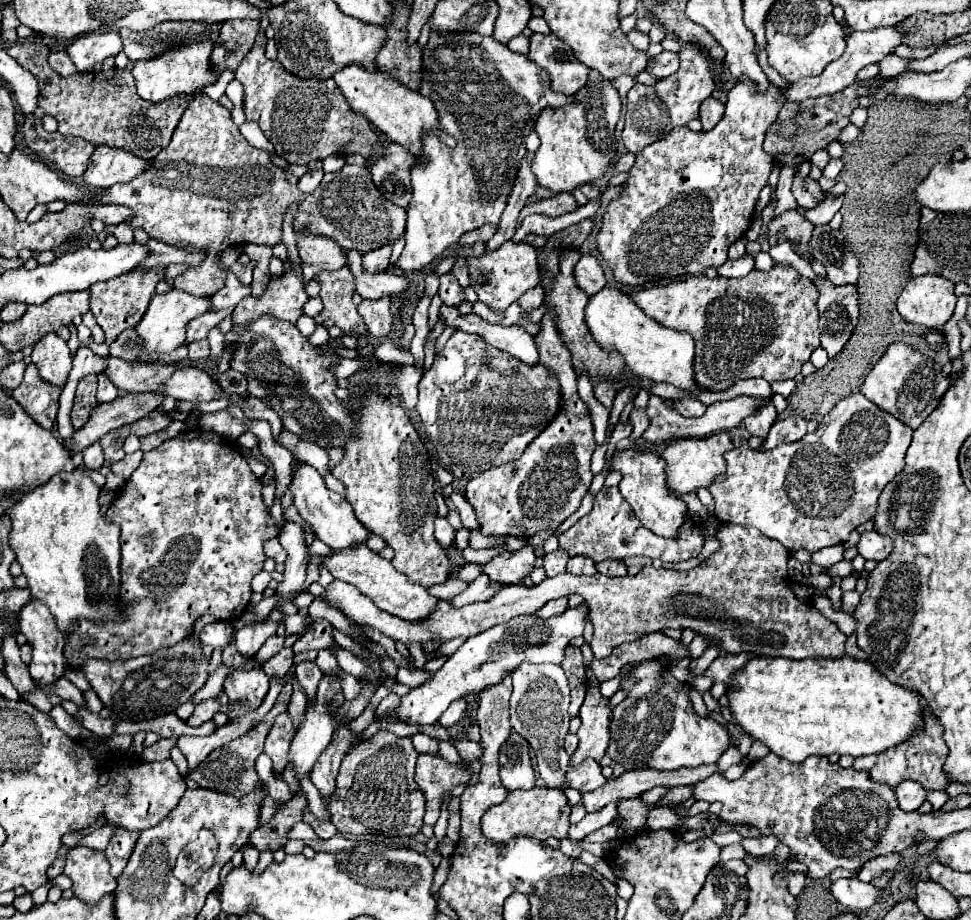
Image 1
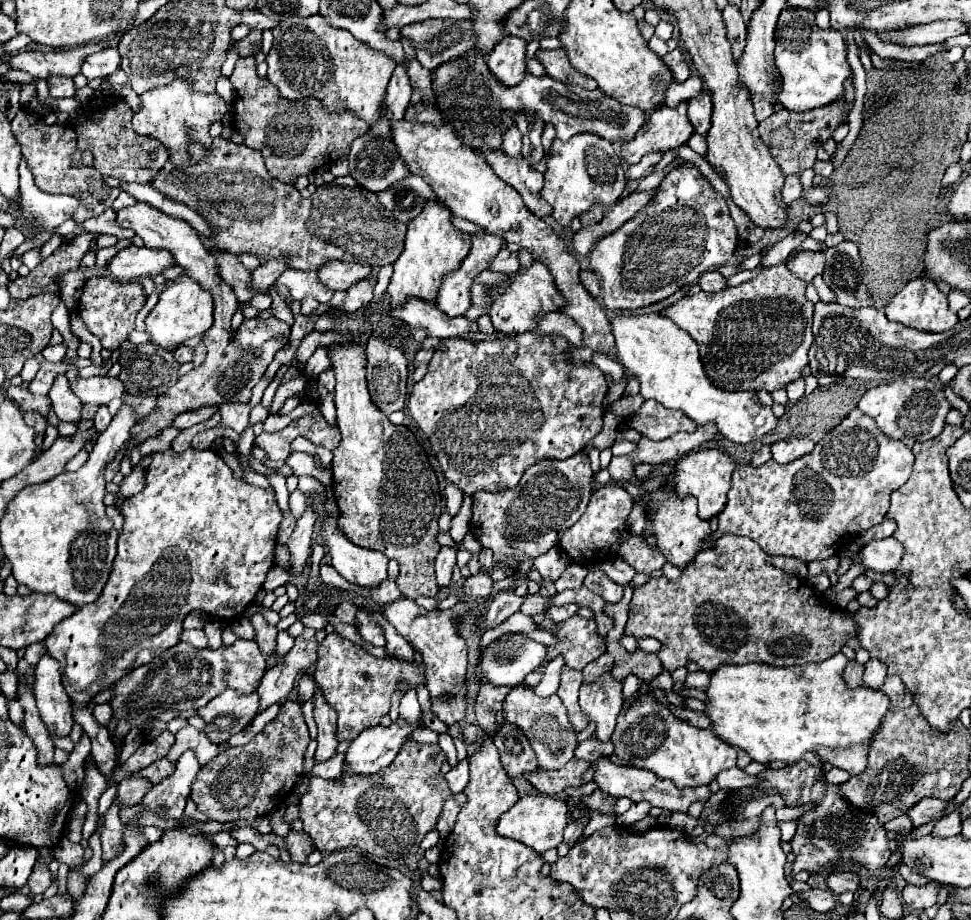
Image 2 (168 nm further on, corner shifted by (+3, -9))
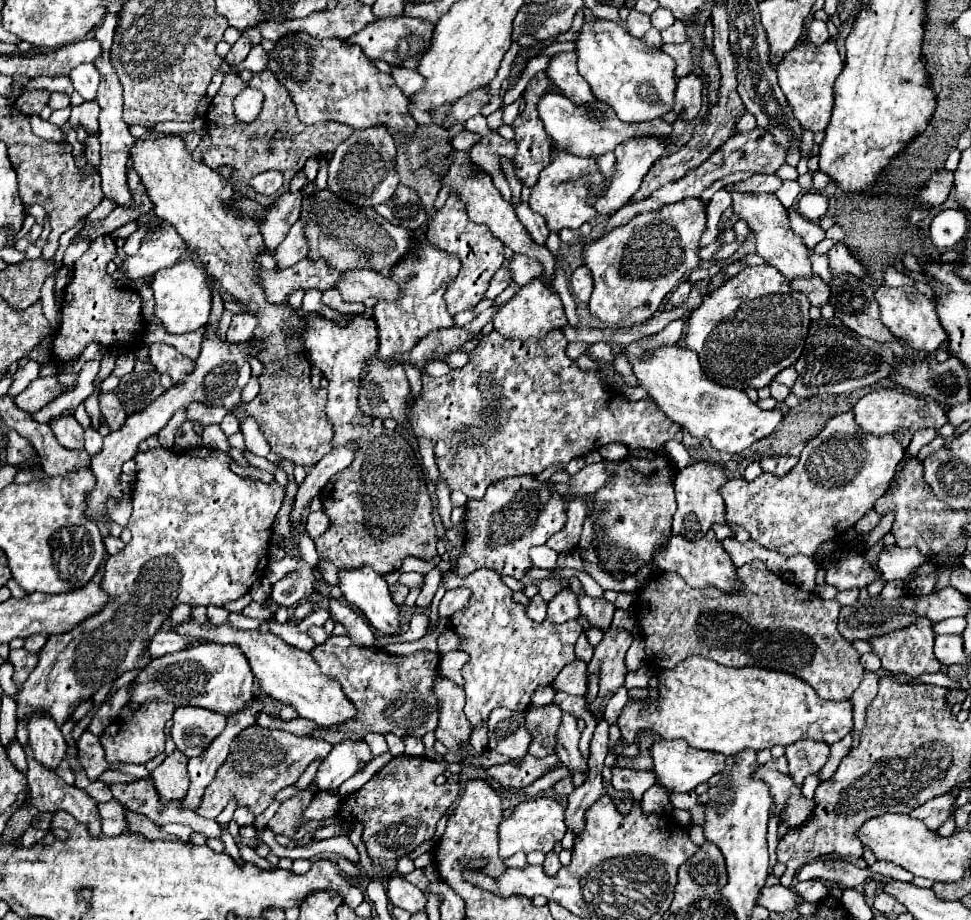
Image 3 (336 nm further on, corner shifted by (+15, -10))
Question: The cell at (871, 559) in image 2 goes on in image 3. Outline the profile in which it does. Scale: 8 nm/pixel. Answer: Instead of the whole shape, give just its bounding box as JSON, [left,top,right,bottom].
[877,545,925,581]

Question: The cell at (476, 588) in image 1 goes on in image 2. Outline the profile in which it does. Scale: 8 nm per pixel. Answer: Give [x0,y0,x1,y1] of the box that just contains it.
[385,598,469,726]

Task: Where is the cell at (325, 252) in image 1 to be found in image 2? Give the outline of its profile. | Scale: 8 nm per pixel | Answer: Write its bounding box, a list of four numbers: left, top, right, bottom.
[317,262,371,290]

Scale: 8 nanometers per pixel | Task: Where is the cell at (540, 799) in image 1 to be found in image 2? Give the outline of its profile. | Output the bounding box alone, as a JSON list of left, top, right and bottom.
[497,794,567,852]

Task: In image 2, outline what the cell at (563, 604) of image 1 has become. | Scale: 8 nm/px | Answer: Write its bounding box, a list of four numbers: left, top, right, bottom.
[547,604,579,624]

